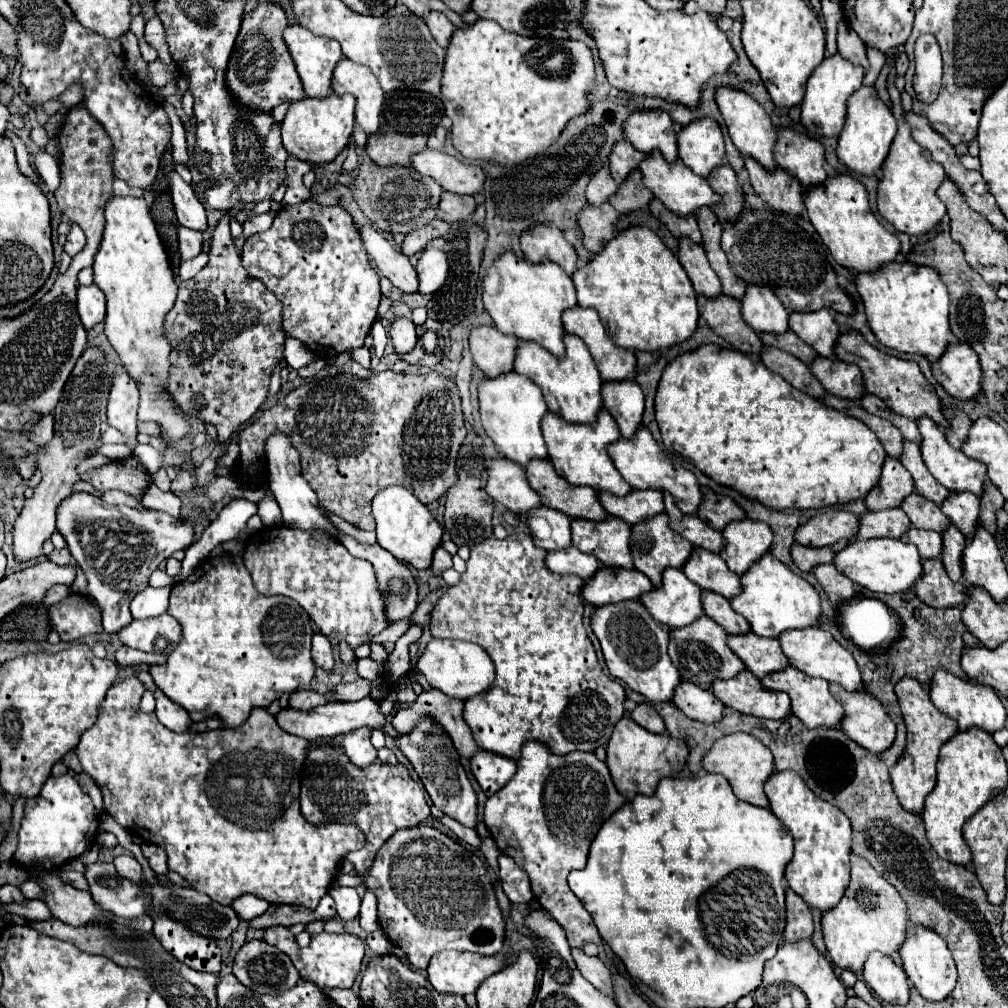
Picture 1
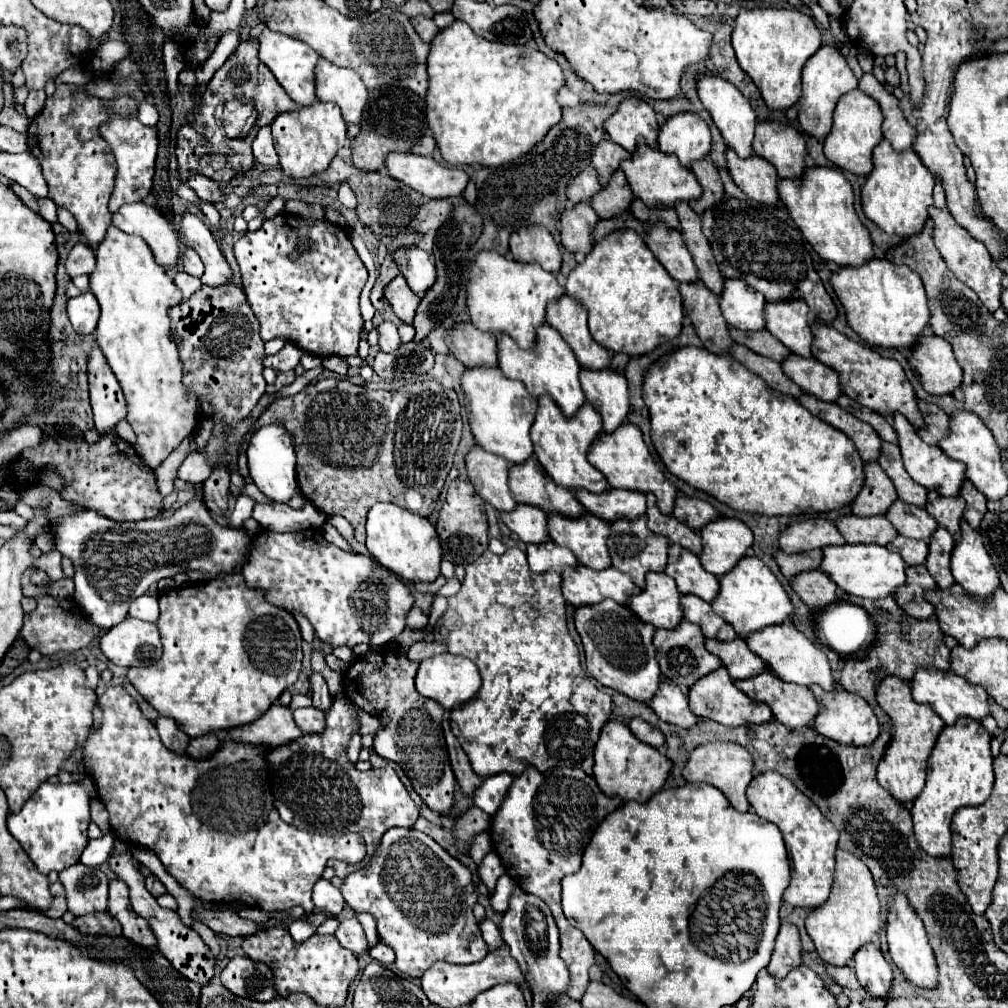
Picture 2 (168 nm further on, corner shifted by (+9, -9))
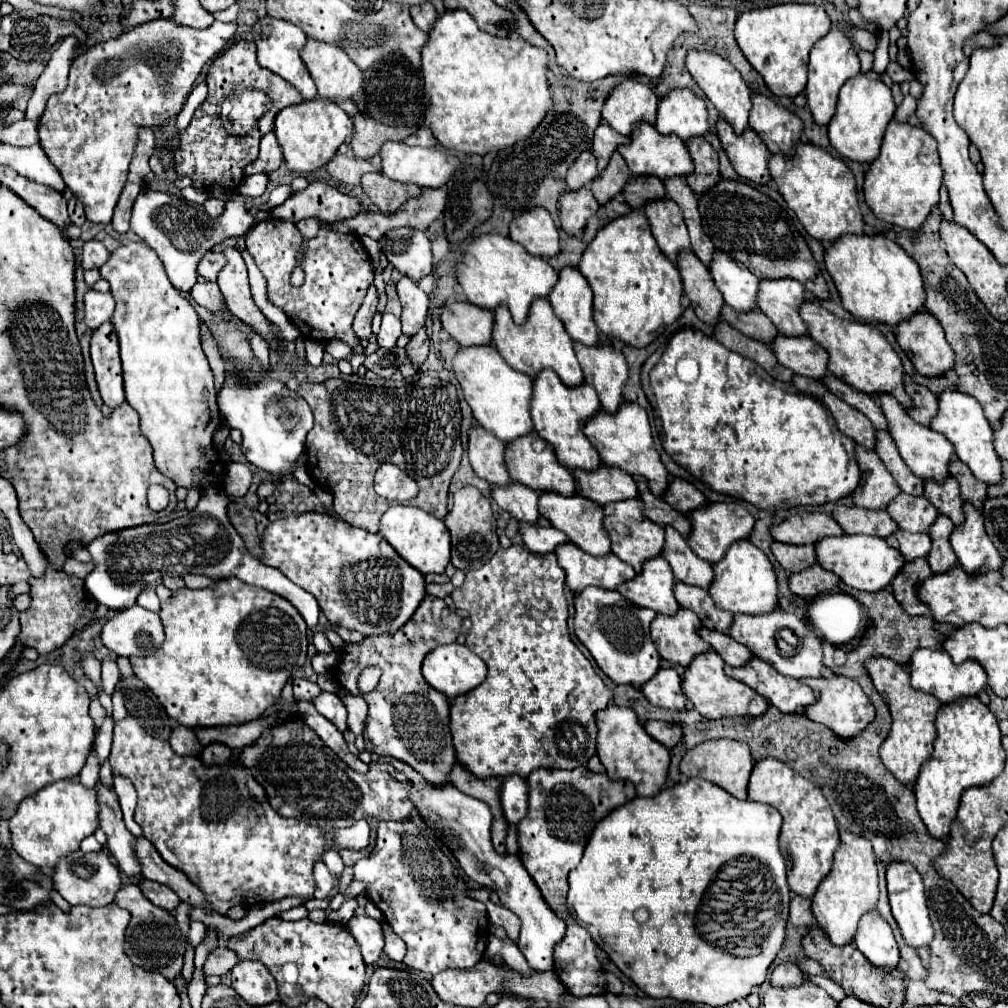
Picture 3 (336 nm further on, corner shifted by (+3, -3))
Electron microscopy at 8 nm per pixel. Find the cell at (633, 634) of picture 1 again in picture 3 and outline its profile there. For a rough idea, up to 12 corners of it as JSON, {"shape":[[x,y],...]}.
{"shape":[[619,591],[575,597],[575,633],[615,683],[659,669],[655,611]]}

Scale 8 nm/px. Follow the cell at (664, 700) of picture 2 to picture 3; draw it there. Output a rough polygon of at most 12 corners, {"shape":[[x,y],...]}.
{"shape":[[659,669],[641,691],[655,707],[687,709],[681,677]]}

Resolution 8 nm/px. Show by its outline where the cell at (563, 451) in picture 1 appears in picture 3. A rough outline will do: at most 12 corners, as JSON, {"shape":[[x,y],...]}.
{"shape":[[549,369],[533,379],[531,419],[567,469],[597,471],[581,425],[601,403]]}

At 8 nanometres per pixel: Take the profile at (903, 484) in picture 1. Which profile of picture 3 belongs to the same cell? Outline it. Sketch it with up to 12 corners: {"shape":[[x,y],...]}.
{"shape":[[857,447],[861,483],[853,501],[885,509],[901,491],[879,455]]}

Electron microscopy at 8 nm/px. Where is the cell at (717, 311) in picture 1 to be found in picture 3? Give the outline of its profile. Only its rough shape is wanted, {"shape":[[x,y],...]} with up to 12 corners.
{"shape":[[691,251],[677,265],[685,295],[715,327],[725,301],[709,269]]}

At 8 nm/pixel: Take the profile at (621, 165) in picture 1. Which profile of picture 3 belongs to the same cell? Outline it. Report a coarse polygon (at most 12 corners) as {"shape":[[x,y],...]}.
{"shape":[[601,123],[593,137],[593,155],[599,171],[617,147],[627,145],[629,137],[619,135]]}

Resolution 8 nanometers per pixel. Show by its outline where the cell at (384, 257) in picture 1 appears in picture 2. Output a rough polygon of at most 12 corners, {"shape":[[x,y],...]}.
{"shape":[[399,275],[385,287],[393,313],[413,323],[419,297]]}

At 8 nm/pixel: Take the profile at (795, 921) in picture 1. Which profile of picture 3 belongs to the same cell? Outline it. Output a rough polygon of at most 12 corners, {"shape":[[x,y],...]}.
{"shape":[[793,961],[779,963],[771,973],[777,987],[801,985],[803,971]]}

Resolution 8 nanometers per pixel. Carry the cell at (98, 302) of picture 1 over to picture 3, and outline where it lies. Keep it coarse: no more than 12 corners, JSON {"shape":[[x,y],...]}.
{"shape":[[85,293],[85,323],[91,329],[111,319],[109,293]]}

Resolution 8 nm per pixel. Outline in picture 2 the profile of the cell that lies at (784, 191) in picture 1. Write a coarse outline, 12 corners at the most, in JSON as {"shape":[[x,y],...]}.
{"shape":[[727,149],[727,169],[743,193],[777,205],[777,171],[759,155]]}

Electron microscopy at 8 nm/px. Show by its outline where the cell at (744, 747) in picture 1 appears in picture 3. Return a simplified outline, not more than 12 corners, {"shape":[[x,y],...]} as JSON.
{"shape":[[699,743],[681,773],[703,777],[747,799],[753,763],[747,743]]}

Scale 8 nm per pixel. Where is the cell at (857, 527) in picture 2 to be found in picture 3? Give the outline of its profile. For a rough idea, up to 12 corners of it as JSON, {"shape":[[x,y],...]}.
{"shape":[[839,505],[831,515],[845,533],[885,539],[899,529],[887,511]]}

